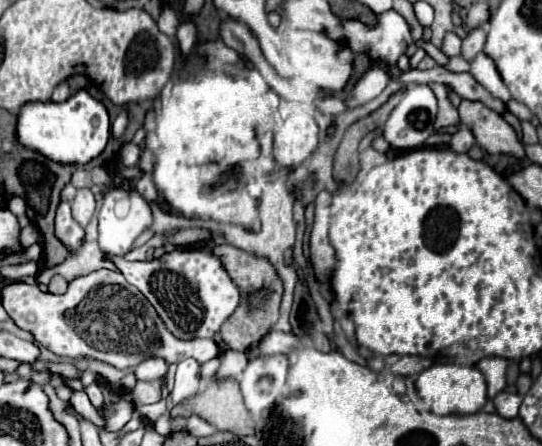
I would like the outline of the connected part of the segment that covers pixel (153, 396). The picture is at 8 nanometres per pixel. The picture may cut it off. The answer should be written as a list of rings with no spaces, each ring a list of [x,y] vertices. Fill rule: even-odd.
[[[138,381],[136,387],[132,389],[132,399],[136,403],[156,403],[160,401],[160,385],[158,383],[148,383],[148,381]]]

